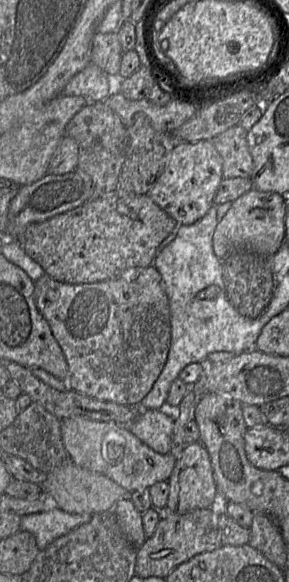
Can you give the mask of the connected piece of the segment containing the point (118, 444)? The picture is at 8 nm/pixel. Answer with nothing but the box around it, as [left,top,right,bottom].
[61,417,176,493]

